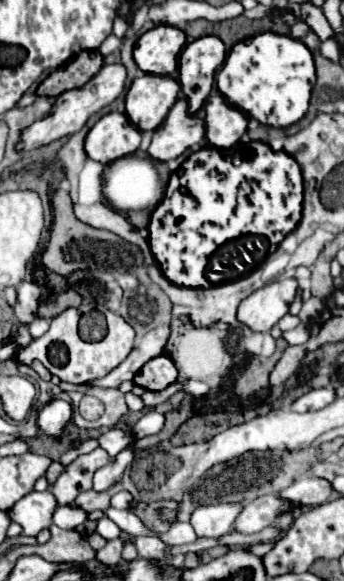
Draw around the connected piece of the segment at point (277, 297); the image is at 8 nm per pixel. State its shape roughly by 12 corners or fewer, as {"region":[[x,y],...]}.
{"region":[[296,279],[272,281],[238,305],[238,321],[270,331],[294,301]]}

